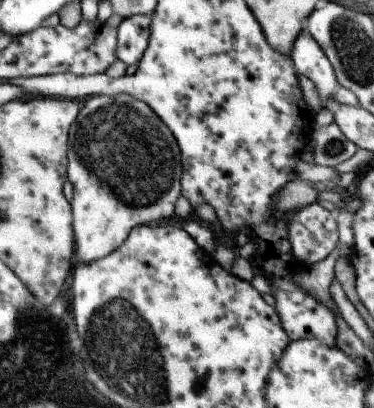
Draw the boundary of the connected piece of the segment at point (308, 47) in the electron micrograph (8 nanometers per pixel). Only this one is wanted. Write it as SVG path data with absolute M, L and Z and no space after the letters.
M305 28L296 35L290 47L289 57L297 74L303 74L316 86L322 108L326 98L334 94L339 86L332 65Z

